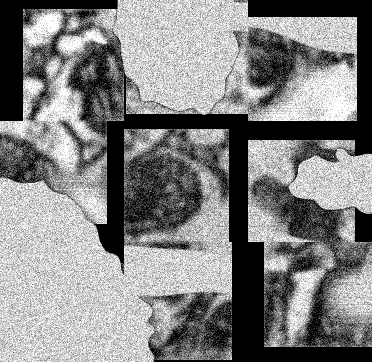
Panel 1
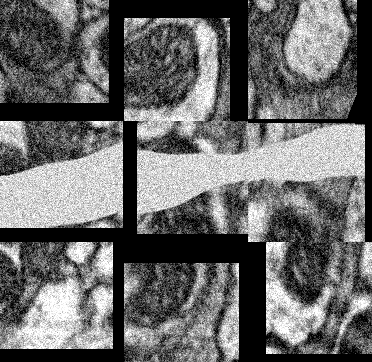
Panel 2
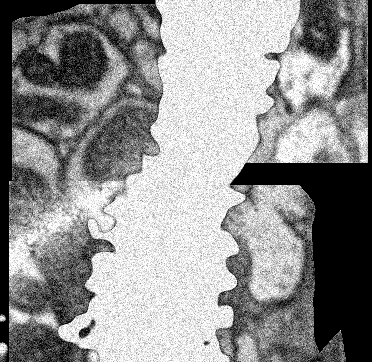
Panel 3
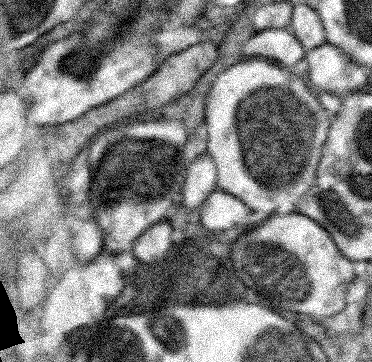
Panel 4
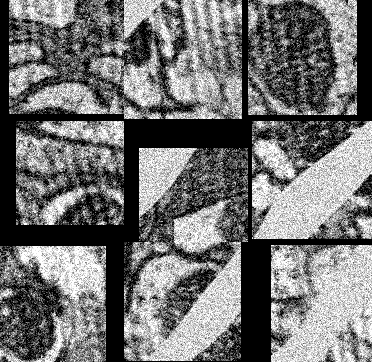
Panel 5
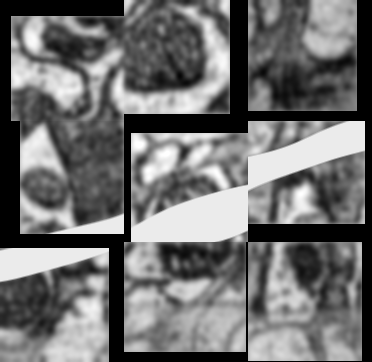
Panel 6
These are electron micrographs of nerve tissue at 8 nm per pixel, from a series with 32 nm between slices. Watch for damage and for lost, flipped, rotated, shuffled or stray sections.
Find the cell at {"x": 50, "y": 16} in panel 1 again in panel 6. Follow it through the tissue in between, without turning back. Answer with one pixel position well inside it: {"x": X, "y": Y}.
{"x": 162, "y": 164}

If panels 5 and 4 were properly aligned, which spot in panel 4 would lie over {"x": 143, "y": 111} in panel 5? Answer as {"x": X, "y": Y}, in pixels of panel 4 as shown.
{"x": 130, "y": 251}

